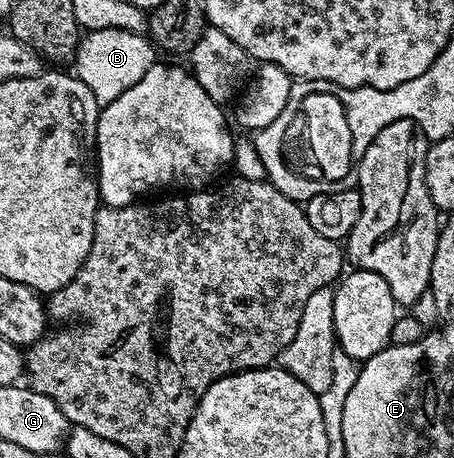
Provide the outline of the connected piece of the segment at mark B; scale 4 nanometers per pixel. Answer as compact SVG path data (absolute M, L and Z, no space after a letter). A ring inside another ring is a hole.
M89 30L79 39L79 46L74 57L74 73L76 77L94 92L94 100L98 100L100 107L106 107L126 88L134 88L142 76L157 61L158 54L153 45L141 34L132 31L115 30Z

